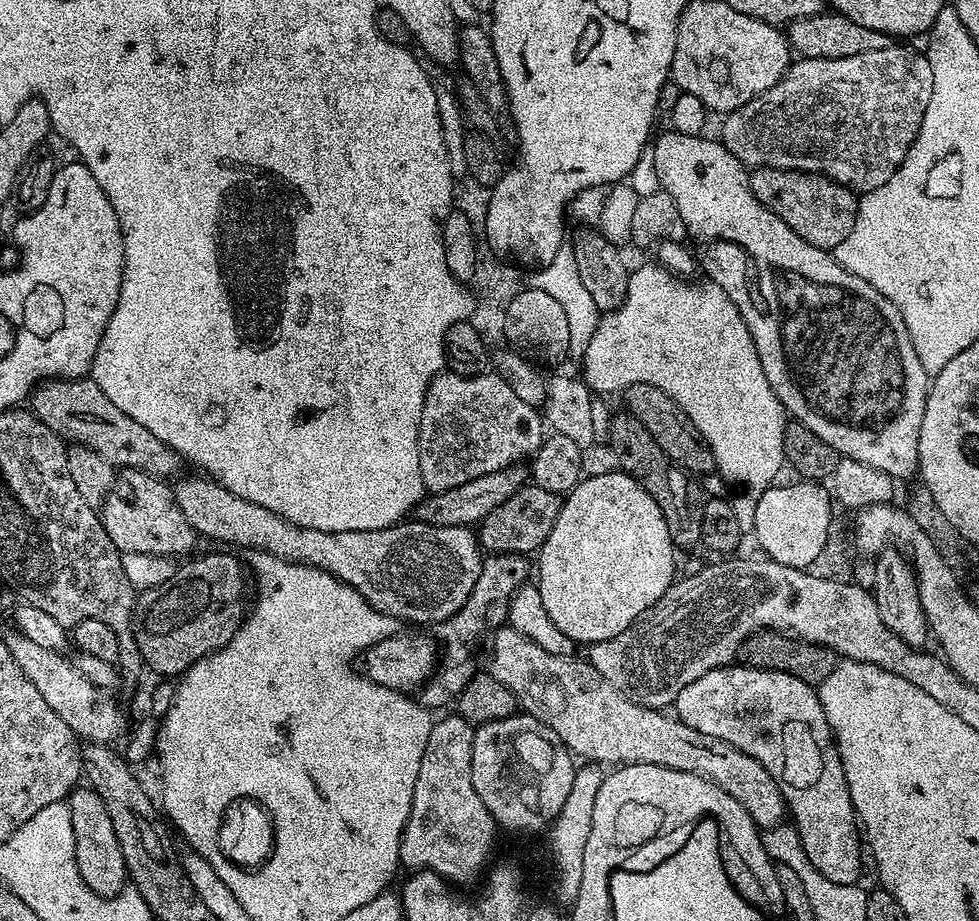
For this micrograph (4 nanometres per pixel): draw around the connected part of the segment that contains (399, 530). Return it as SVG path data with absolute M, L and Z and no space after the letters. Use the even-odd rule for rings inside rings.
M195 475L177 479L174 491L178 510L182 510L186 522L190 522L201 537L221 540L224 546L237 544L240 548L274 554L279 560L294 564L314 566L358 590L374 610L394 616L397 621L438 626L470 598L470 590L474 590L474 582L478 582L482 549L471 527L401 522L391 528L349 532L299 528L276 512L226 490L217 480Z

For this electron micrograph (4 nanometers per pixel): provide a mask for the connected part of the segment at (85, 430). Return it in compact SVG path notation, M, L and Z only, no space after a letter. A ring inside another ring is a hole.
M45 380L32 389L30 408L47 428L54 430L54 434L72 444L84 444L117 469L133 468L161 478L181 475L179 454L166 446L162 438L154 438L151 428L134 422L130 414L124 414L120 406L102 392L96 380Z

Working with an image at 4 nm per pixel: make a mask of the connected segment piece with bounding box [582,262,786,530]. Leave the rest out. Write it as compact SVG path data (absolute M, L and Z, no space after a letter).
M656 262L644 264L641 268L633 267L628 273L628 289L626 290L626 298L622 302L622 306L618 310L601 315L598 330L594 334L594 338L590 338L590 346L586 346L582 357L582 363L584 363L582 379L591 388L591 391L596 394L606 394L602 392L617 392L617 394L620 394L627 390L631 384L658 386L658 390L665 392L688 415L690 422L694 422L694 426L700 431L702 438L710 446L710 450L716 459L716 472L720 474L721 478L729 486L737 484L738 487L745 488L751 495L736 497L733 495L730 500L741 529L748 530L752 528L752 523L754 522L755 507L758 506L759 496L767 488L772 487L774 481L777 479L775 476L780 472L780 464L782 468L782 465L785 463L784 425L786 423L786 409L780 405L780 399L774 394L774 390L762 370L762 362L758 358L756 343L746 326L746 322L742 318L742 314L738 310L738 306L734 302L730 302L728 295L718 285L711 282L691 284L692 282L691 279L675 276L667 268Z

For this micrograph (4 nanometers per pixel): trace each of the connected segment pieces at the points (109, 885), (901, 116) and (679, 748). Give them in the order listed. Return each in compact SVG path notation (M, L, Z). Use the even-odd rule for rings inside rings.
M77 786L72 789L66 803L70 810L70 822L74 826L74 854L82 882L86 882L86 886L99 896L110 897L123 892L128 871L122 846L118 846L118 834L114 834L114 822L110 822L110 814L106 814L106 802L102 802L91 786Z
M893 46L886 50L870 50L870 54L854 54L854 58L833 60L800 58L789 64L784 77L770 86L770 90L728 113L722 143L749 169L815 172L828 176L851 192L873 192L890 182L890 174L902 166L910 146L916 141L933 90L934 74L930 74L927 55L912 48Z
M511 626L497 628L491 644L487 675L505 684L527 715L550 726L573 757L601 766L653 764L668 770L698 774L698 778L714 782L714 786L726 790L730 798L738 801L744 807L745 817L755 827L763 830L785 823L786 805L782 790L778 790L778 782L770 778L770 770L766 770L758 758L742 754L742 750L730 746L730 742L722 742L722 738L701 734L694 730L694 726L686 726L686 722L667 711L636 704L606 682L587 659L571 660L571 655L546 650L543 644L530 642L530 638L518 634L518 630Z

